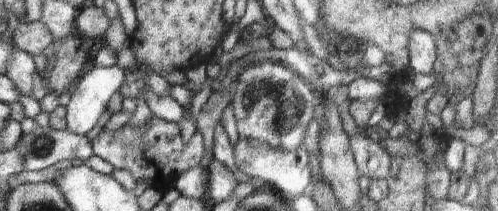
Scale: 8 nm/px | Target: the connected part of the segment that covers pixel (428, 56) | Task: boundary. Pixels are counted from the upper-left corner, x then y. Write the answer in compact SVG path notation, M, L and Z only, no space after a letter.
M415 29L408 36L409 67L415 73L431 74L437 61L438 48L434 36L423 29Z

